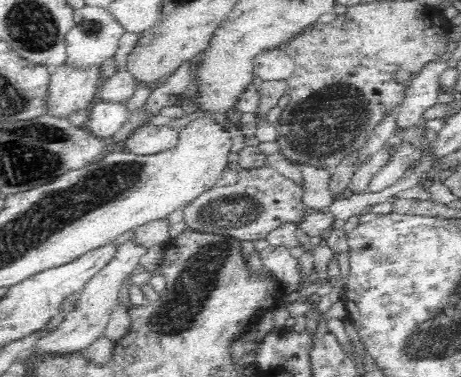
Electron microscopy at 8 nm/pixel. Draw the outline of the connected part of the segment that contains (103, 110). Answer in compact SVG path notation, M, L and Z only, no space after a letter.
M98 97L90 108L90 117L85 124L93 135L109 140L117 134L130 117L129 100L103 100Z

